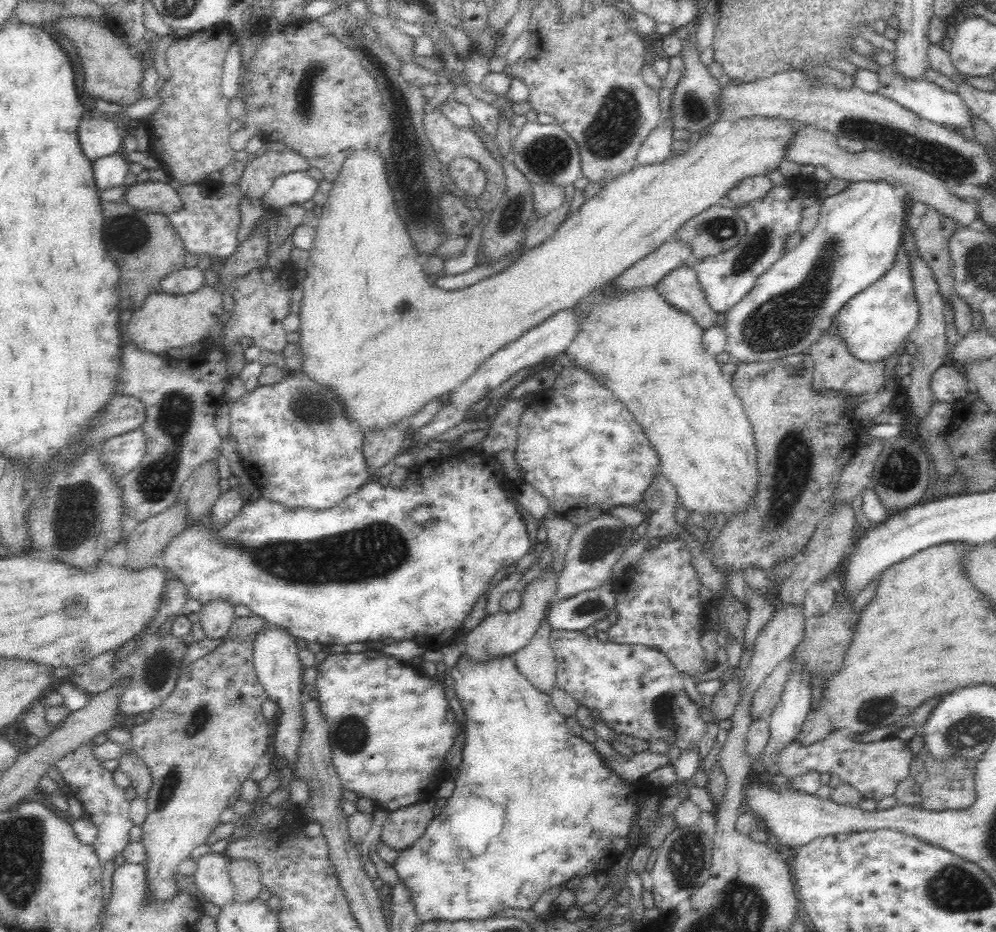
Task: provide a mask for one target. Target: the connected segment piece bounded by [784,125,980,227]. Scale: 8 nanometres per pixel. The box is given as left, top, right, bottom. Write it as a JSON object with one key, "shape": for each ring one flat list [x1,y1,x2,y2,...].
{"shape":[[796,125,796,132,794,132,792,140,784,148,784,158,793,160,799,165,805,163,813,164,815,167,824,166,830,171,833,178,840,178,850,183,862,180,887,180,897,187,906,188,909,200,923,202,934,212,937,211,939,214,953,218,962,227,972,224,979,217,980,209,976,201,968,203,962,201,960,197,950,194,937,176,906,163,898,164,892,157,872,148,866,148,857,153,848,152,838,144,836,136,814,125]]}

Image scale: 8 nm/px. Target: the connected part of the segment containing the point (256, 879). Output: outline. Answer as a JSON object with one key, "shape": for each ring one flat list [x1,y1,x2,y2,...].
{"shape":[[251,858,231,859,229,875,235,890,236,902,250,902,252,898,259,897,264,888,261,881,261,870]]}

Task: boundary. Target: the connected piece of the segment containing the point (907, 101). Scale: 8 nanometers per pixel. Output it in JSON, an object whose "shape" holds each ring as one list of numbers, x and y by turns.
{"shape":[[881,67,877,73,880,79,879,93,890,100,894,100,900,107,906,108,909,112,948,129,960,131,966,127,973,128,974,118,970,110,964,105,959,95,950,93,927,79,904,79,894,75,889,67]]}

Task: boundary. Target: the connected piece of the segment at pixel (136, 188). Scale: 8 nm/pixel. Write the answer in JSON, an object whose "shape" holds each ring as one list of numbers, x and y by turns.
{"shape":[[150,180,125,186,121,200,138,210,161,215,182,208,182,201,170,183]]}

